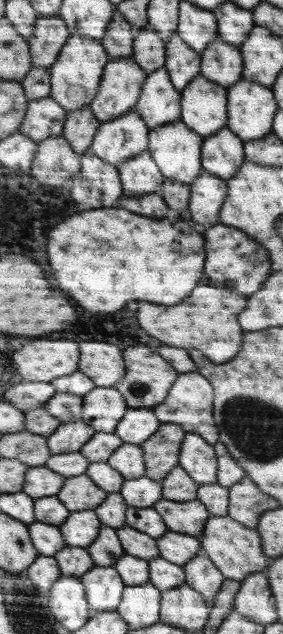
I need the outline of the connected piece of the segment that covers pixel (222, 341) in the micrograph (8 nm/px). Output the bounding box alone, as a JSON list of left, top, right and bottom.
[137,284,247,364]

